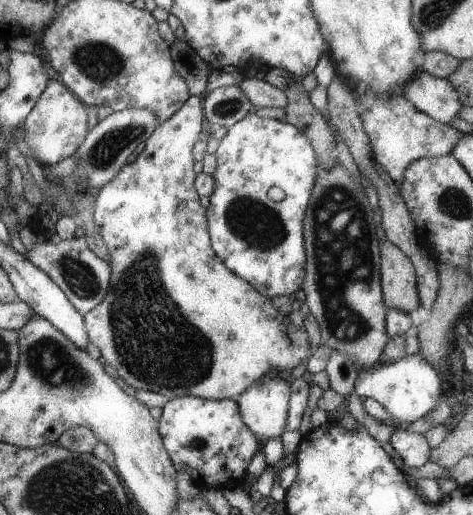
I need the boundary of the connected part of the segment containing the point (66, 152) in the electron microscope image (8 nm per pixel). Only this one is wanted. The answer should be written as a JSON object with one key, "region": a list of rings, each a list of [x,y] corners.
{"region":[[[50,79],[48,87],[31,113],[25,118],[26,142],[36,153],[37,159],[55,165],[75,153],[87,135],[87,107],[61,80]]]}

